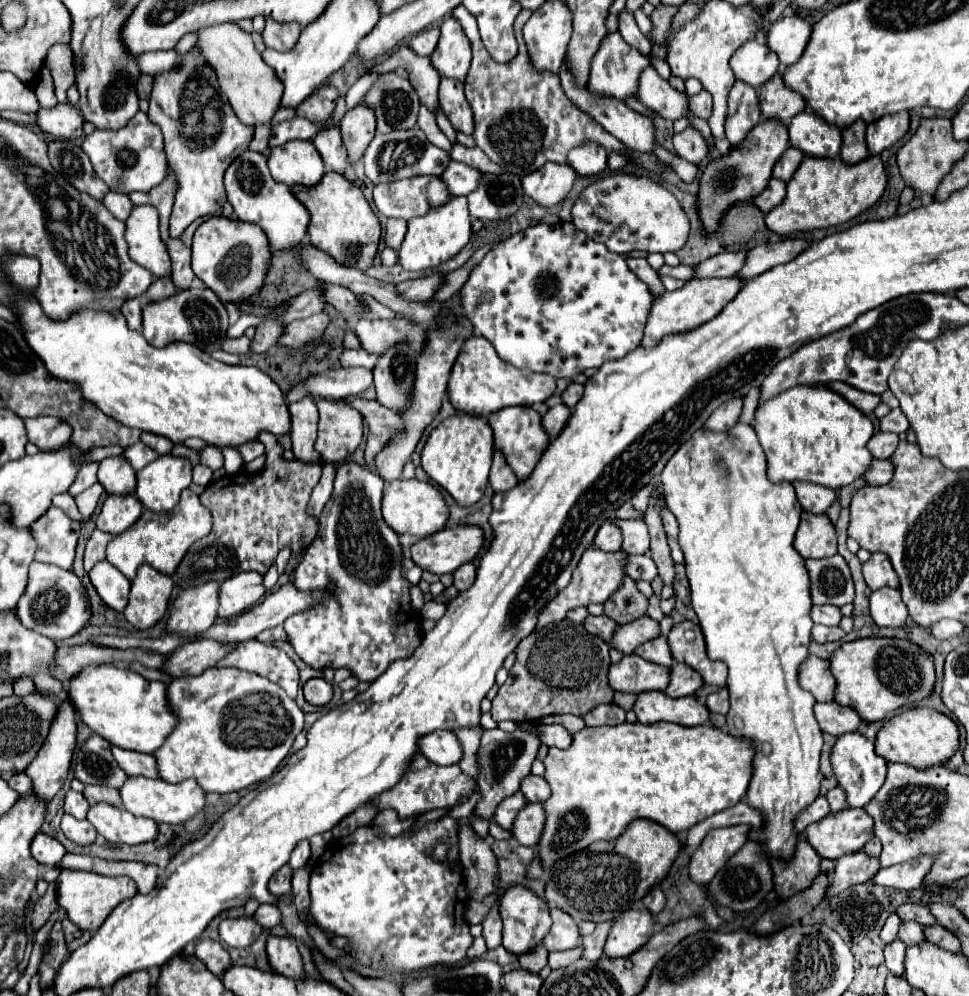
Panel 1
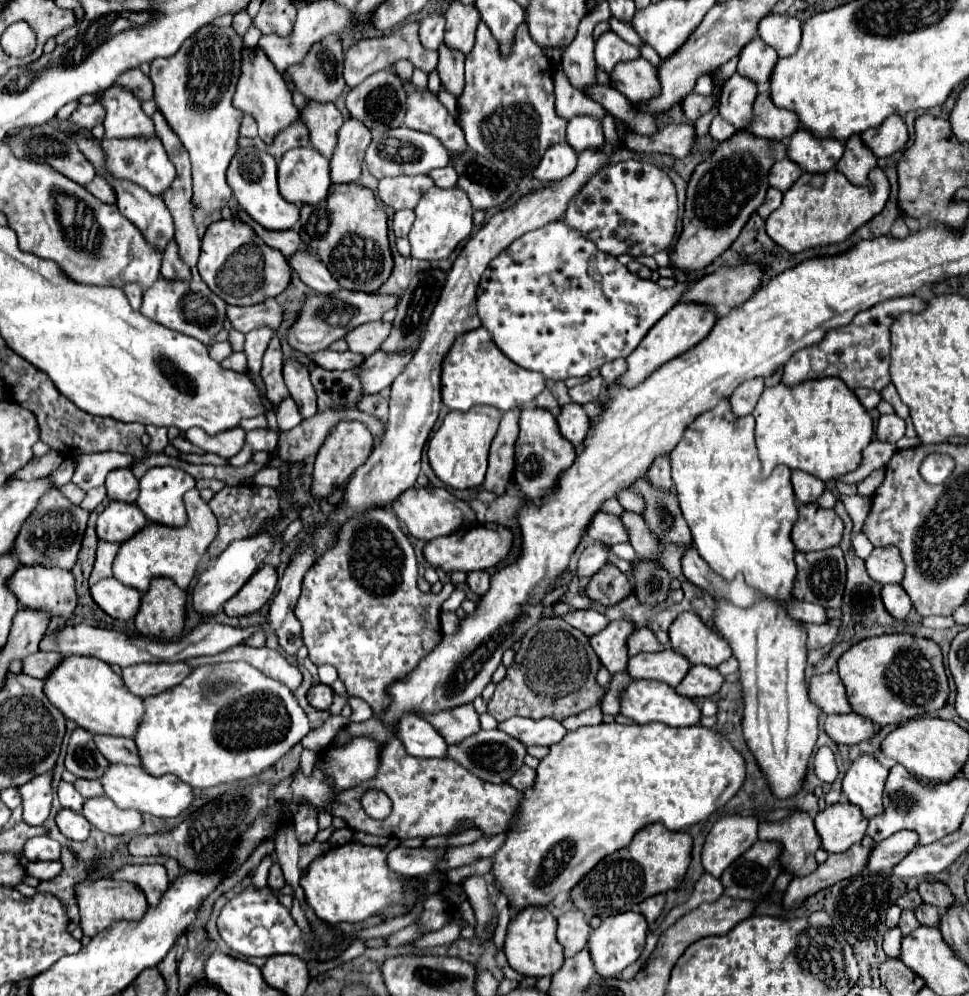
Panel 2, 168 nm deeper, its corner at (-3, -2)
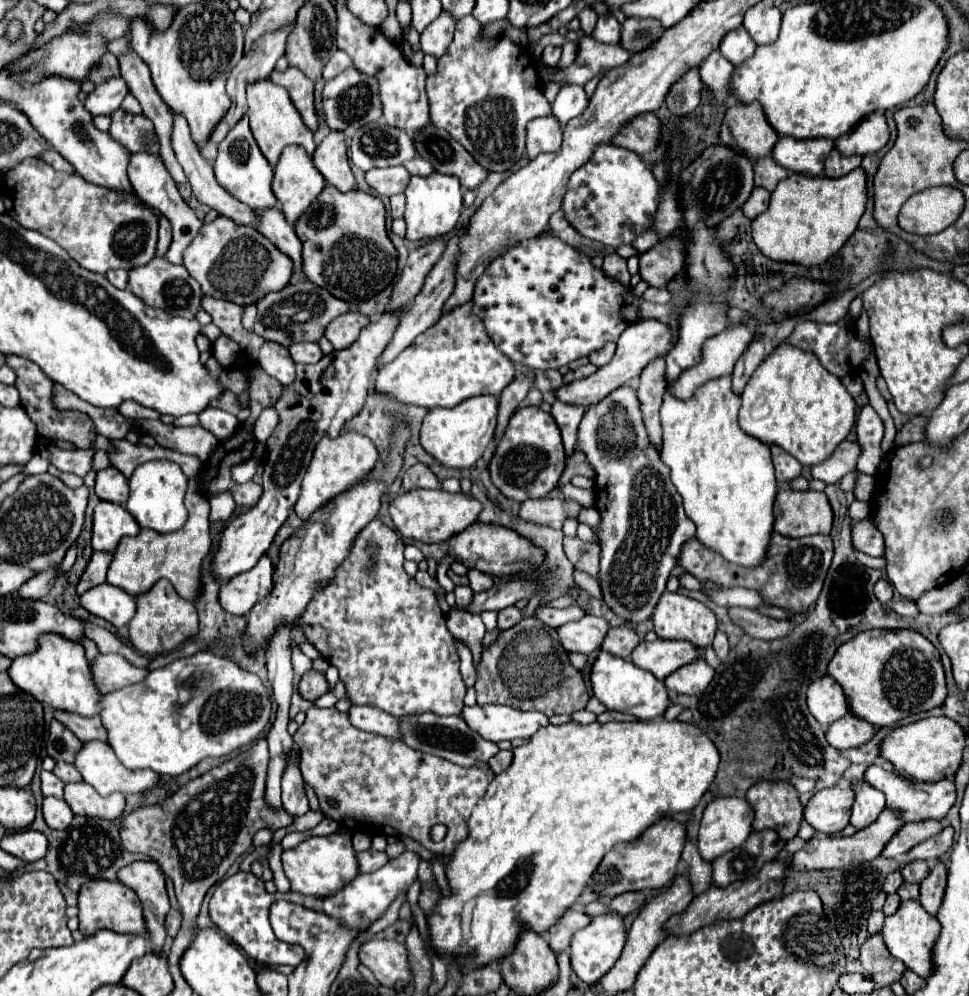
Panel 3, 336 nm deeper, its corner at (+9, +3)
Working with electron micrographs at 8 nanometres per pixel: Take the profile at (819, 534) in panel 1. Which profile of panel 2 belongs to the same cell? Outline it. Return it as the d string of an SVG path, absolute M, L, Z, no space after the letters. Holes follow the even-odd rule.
M818 504L800 506L798 522L792 528L792 542L798 552L826 550L840 544L844 524L834 510L824 510Z

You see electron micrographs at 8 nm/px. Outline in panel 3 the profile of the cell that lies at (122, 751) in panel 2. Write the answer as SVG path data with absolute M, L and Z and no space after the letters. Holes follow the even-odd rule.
M54 711L54 719L58 719L64 727L68 727L80 741L92 741L92 739L106 741L106 729L102 729L102 721L98 715L82 717L78 713Z

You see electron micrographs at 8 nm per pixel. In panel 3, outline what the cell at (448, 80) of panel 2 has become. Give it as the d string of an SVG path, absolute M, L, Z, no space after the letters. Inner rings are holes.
M442 11L438 15L436 21L432 21L420 35L420 45L424 53L442 57L442 53L446 51L446 47L450 45L452 37L454 37L454 27L456 27L456 19L448 13Z

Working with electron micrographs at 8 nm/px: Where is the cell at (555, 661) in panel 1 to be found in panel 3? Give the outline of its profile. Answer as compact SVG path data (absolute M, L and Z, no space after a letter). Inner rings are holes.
M536 617L522 619L518 625L502 631L494 643L482 649L476 667L478 705L498 703L520 711L540 711L546 717L566 713L572 715L586 707L590 695L584 679L568 661L568 653L558 645L556 629L542 625Z

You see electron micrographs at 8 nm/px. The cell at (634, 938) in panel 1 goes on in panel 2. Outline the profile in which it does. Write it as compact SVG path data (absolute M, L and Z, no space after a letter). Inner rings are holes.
M626 912L626 914L616 914L614 918L606 918L600 928L592 930L592 936L588 940L588 948L596 966L596 972L600 976L620 976L624 968L628 968L632 962L636 962L644 950L646 944L646 918L640 912Z

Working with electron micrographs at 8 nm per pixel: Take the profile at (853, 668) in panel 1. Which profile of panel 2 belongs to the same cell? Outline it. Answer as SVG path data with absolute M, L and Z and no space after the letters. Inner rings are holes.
M910 634L876 636L854 644L838 660L838 674L854 712L878 726L900 724L914 716L934 712L946 704L948 676L936 642Z

